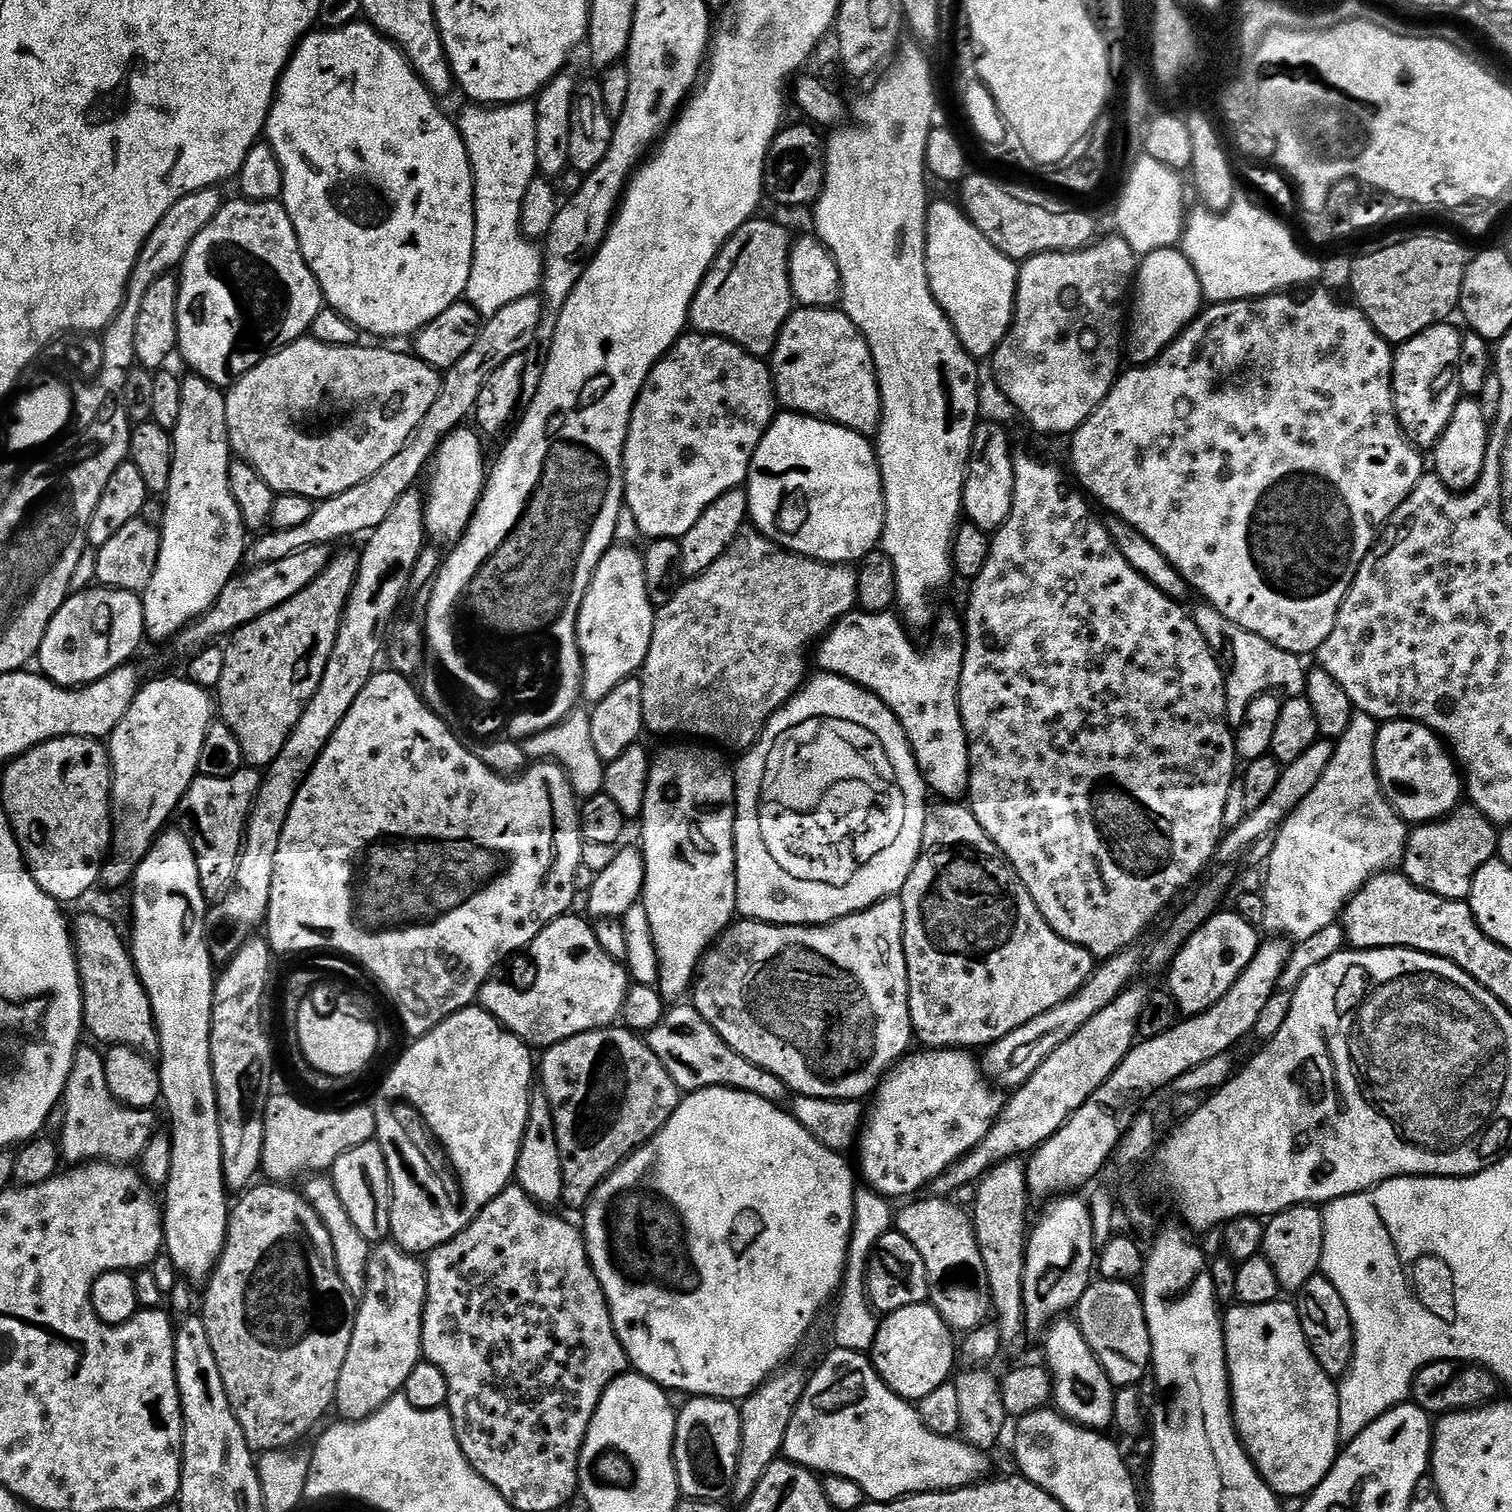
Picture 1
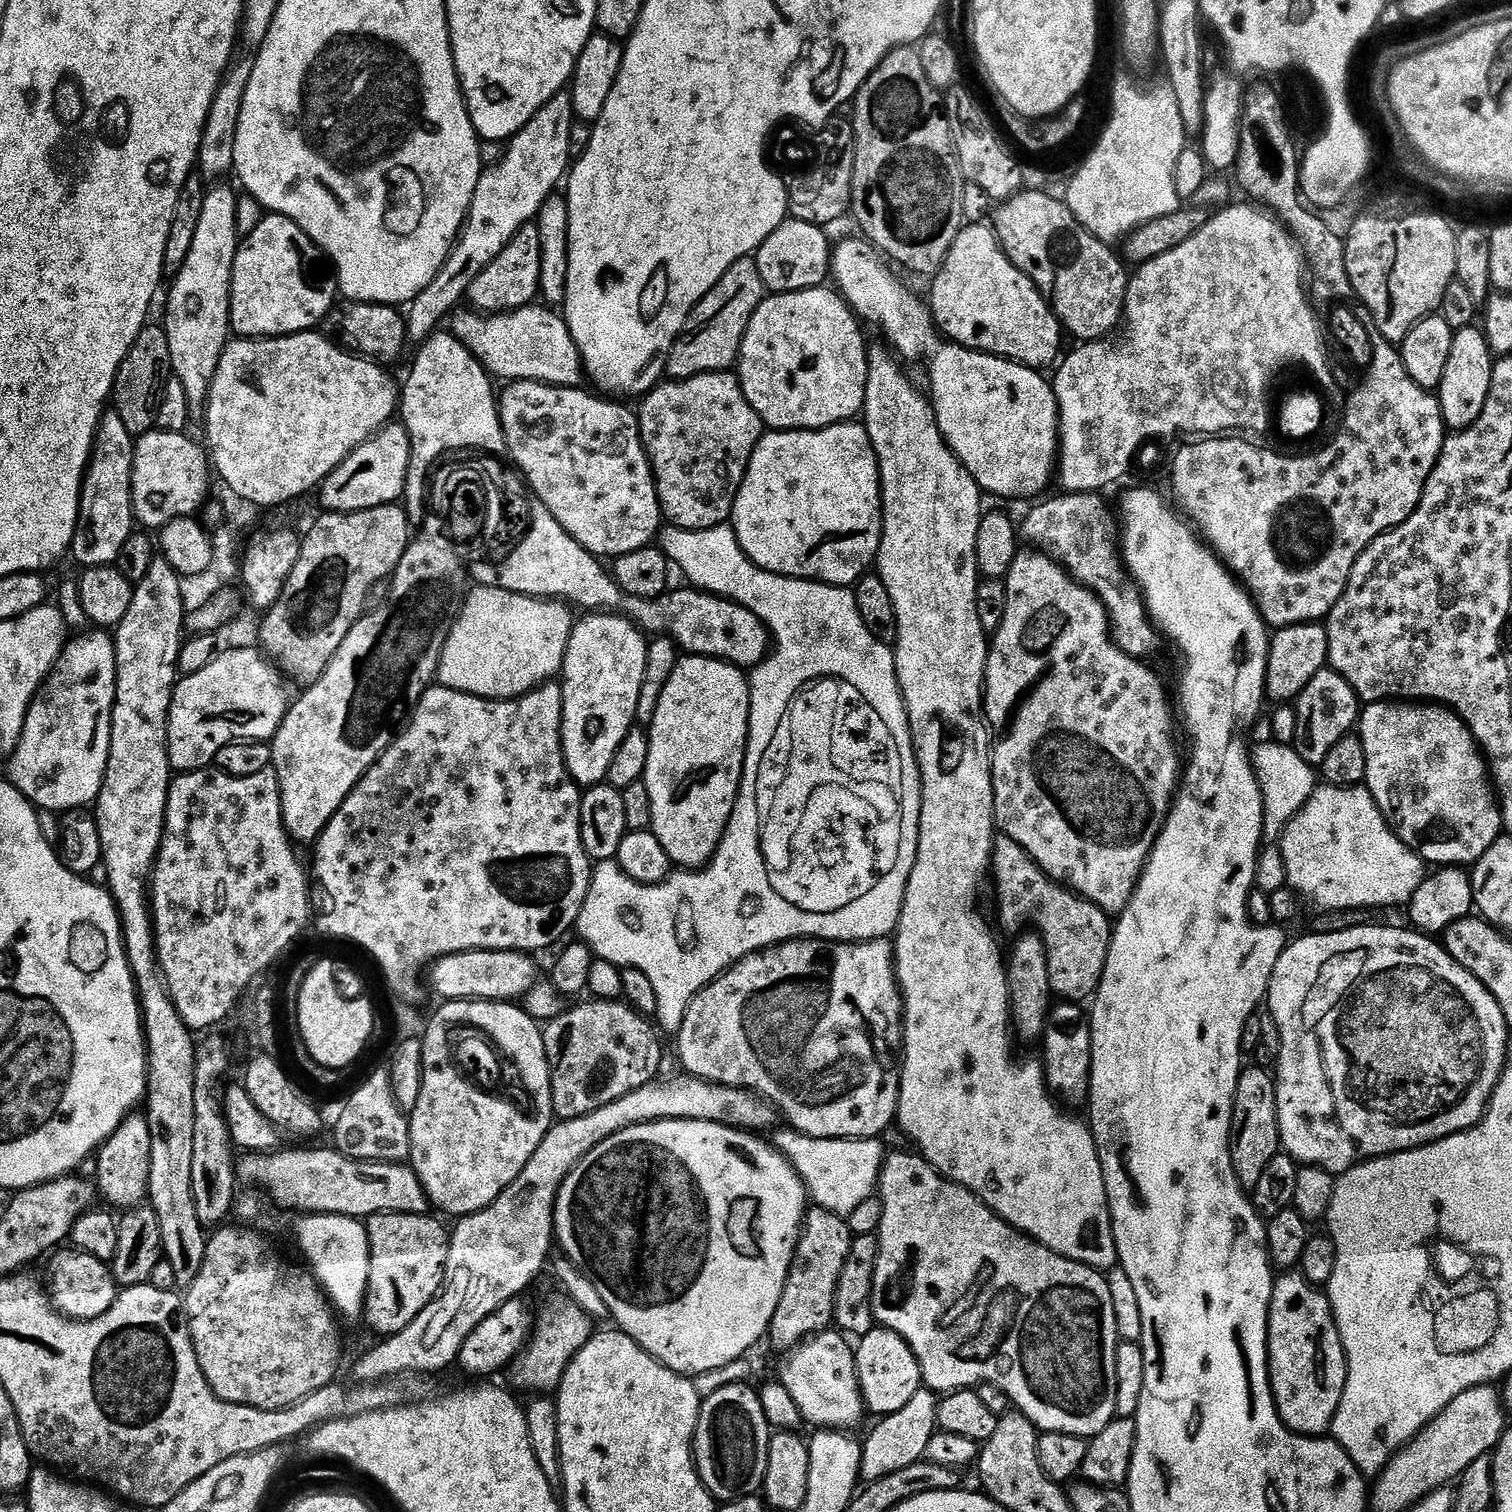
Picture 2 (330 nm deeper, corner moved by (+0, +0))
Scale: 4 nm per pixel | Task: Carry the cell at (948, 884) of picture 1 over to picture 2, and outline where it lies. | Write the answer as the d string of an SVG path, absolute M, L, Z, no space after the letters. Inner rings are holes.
M1003 834L996 838L990 876L993 881L996 879L996 908L1000 911L1001 926L1011 934L1027 929L1029 925L1039 932L1046 948L1053 993L1064 1002L1091 1001L1100 985L1108 944L1112 941L1113 925L1109 913L1051 880L1014 838Z

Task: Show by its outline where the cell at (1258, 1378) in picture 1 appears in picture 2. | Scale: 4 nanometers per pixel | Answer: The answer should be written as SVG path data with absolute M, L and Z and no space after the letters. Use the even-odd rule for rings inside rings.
M1288 1270L1277 1275L1272 1285L1272 1301L1268 1307L1268 1379L1281 1422L1300 1436L1323 1437L1331 1429L1332 1419L1336 1417L1347 1377L1346 1354L1327 1295L1317 1285L1308 1283L1299 1271Z

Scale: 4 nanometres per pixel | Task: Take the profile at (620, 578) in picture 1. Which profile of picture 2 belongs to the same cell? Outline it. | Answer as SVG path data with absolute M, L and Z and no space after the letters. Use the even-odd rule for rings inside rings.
M599 611L584 616L571 625L562 652L562 687L564 709L560 727L560 745L564 747L564 764L568 774L581 786L605 783L608 770L623 740L637 723L638 694L642 694L642 678L646 674L649 641L627 616Z

